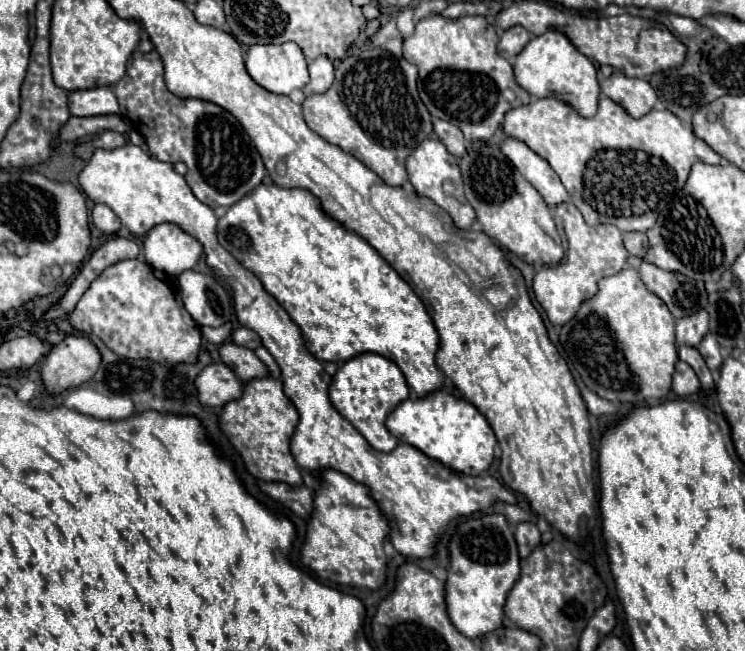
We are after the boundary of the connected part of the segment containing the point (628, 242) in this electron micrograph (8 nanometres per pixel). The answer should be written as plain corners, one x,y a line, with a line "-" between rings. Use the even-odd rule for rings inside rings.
625,233
623,243
625,243
625,249
629,251
629,255
645,257
645,253
647,253
647,247
645,247
647,235
645,233

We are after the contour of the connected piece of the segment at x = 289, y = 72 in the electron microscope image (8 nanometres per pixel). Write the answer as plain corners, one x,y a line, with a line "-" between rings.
295,43
251,45
245,53
245,67
257,85
277,95
303,89
309,81
307,61

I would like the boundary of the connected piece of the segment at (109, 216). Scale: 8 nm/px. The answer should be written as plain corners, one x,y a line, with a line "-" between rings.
95,205
93,211
91,211
91,217
93,217
93,225
103,233
113,235
121,229
119,217
107,205

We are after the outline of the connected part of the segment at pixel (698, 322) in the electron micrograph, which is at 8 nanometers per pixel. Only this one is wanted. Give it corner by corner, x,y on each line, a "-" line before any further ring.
699,311
699,313
691,315
691,317
677,319
677,329
675,329
677,347
681,347
681,345
699,347
699,343
703,341
703,337
709,333
707,325
709,325
707,311

